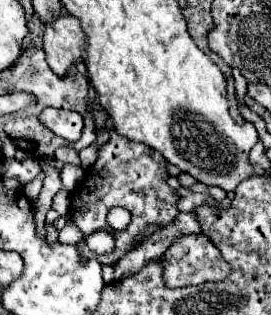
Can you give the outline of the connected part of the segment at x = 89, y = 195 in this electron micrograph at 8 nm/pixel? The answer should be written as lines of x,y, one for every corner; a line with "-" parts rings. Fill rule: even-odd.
110,129
110,141
106,145
100,147
98,151
98,159
94,163
94,169
88,167
86,169
86,177
74,187
74,191
70,193
72,197
72,203
70,203
70,221
84,233
84,235
90,235
92,231
96,229
110,229
106,217
108,217
108,211
118,205
118,207
124,207
130,211
132,215
132,221
130,225
124,229
124,231
112,231
114,237
116,237
116,249
114,253
110,255
94,255
92,251
88,251
86,243
80,241
78,243
78,251
88,257
88,259
98,259
102,265
114,265
118,263
118,259
122,255
126,255
128,251
136,249
146,237
140,237
140,231
144,231
146,227
150,225
156,225
158,229
162,227
168,227
170,223
174,223
176,215
180,213
178,211
178,195
174,189
170,189
168,185
168,169
166,169
166,161
164,157
160,157
160,153
156,153
156,149
144,145
144,143
136,143
136,141
130,141
126,137
122,137
120,133
116,133
114,129
-
112,163
118,163
122,171
108,171
108,165
-
100,179
102,183
100,185
92,185
92,181

